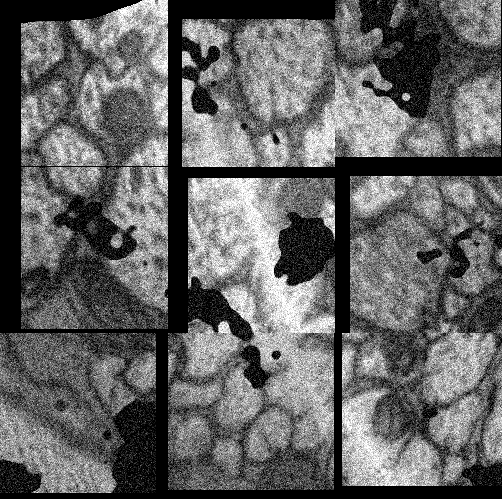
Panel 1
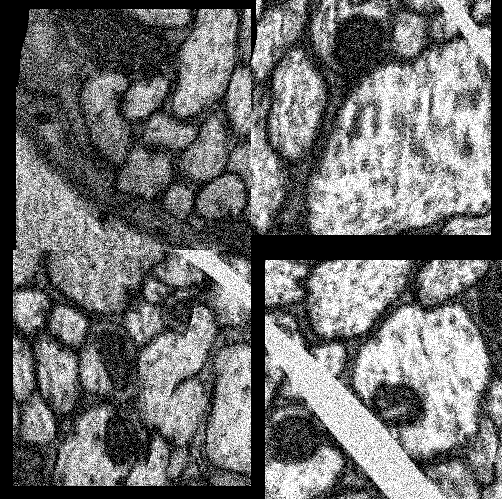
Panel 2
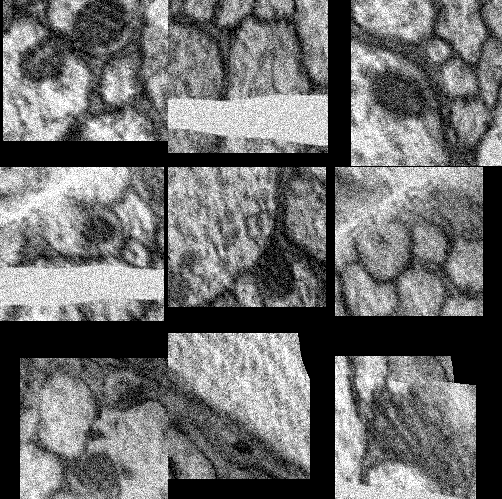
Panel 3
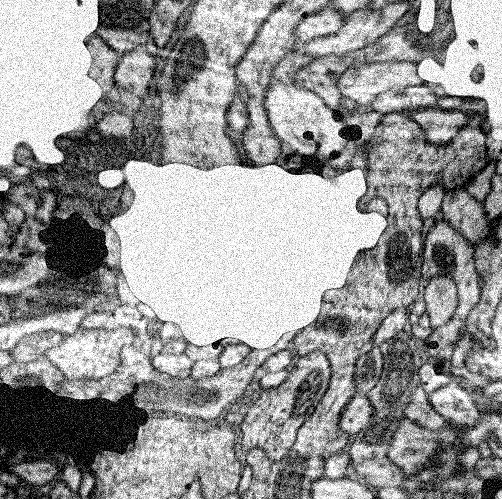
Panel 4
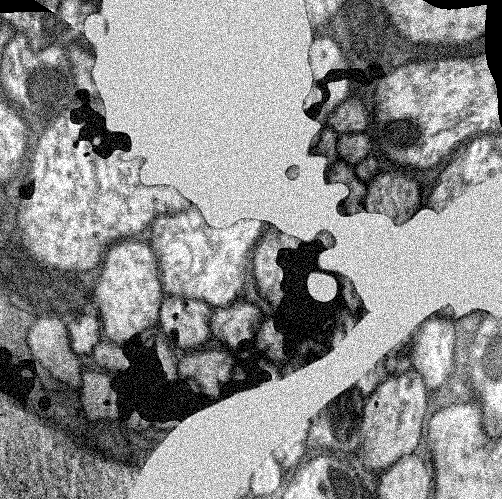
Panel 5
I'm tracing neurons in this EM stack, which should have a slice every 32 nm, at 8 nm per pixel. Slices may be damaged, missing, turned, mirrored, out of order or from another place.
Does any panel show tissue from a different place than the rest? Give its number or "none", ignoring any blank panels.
4

